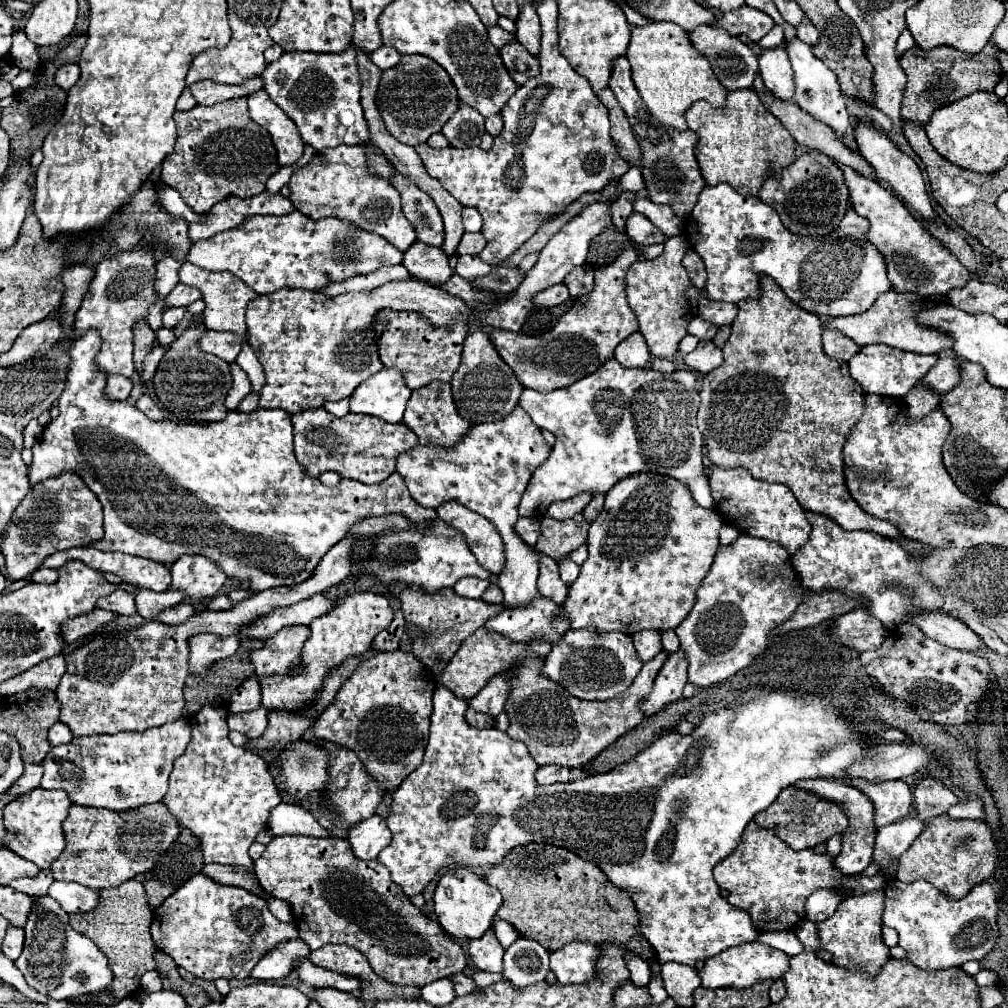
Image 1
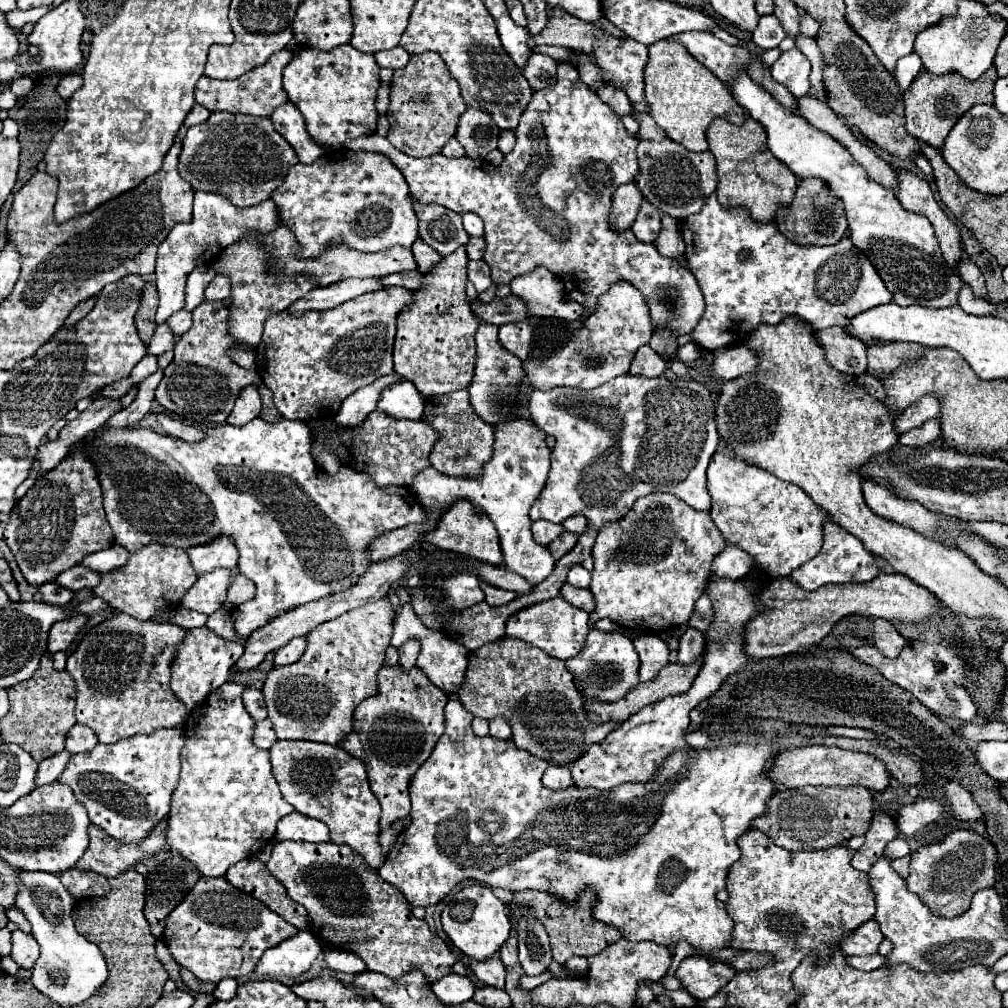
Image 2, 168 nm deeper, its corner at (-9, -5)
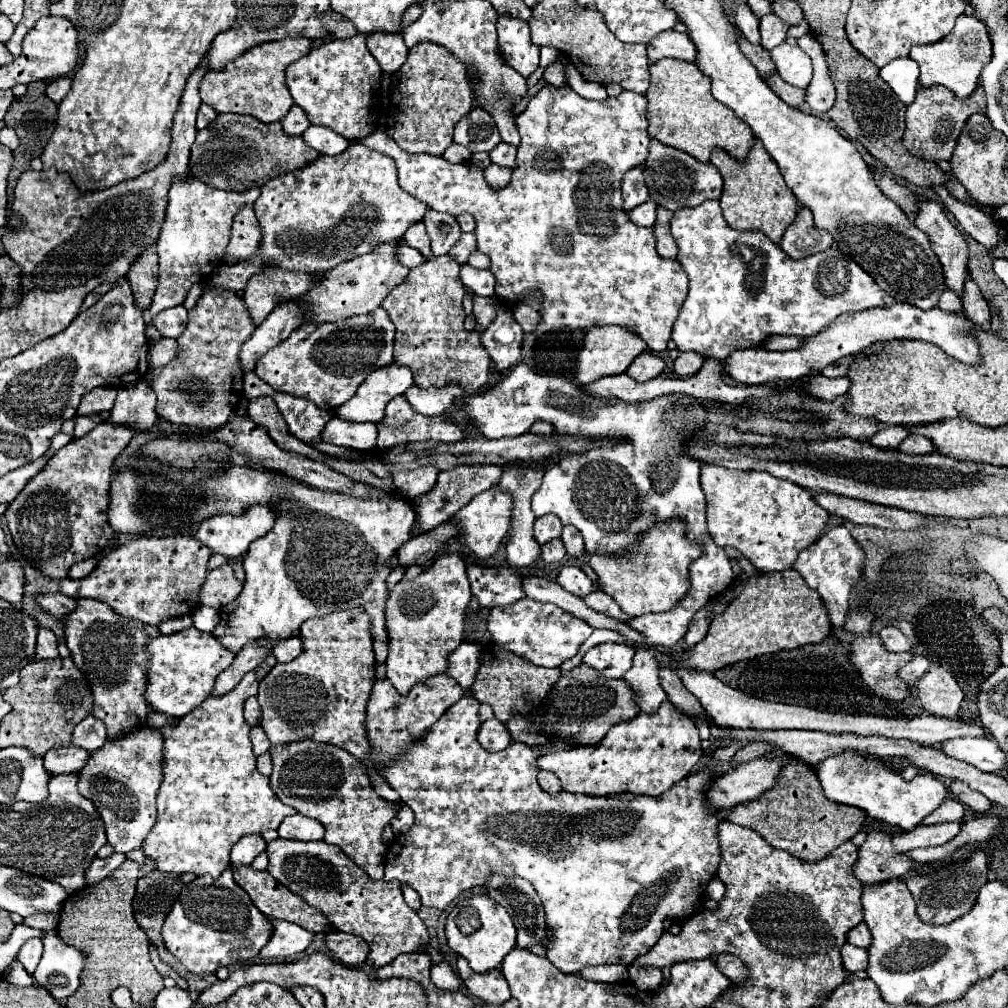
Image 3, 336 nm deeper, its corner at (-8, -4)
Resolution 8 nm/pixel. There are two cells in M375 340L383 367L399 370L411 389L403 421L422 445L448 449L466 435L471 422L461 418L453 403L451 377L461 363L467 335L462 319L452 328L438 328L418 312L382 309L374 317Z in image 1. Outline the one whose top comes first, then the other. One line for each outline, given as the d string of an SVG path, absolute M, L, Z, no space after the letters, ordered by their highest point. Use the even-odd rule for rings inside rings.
M382 309L377 311L374 321L375 340L383 367L399 370L411 391L432 381L450 382L456 374L467 335L462 319L452 328L438 328L418 312Z
M442 381L429 382L426 386L411 392L402 422L417 436L418 443L438 445L444 449L456 445L472 426L471 422L461 418L457 413L451 383Z

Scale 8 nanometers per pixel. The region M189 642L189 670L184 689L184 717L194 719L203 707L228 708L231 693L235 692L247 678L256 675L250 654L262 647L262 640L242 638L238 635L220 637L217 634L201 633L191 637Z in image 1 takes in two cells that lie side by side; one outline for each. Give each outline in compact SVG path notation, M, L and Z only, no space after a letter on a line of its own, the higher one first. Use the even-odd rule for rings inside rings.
M201 633L189 642L189 670L194 677L206 677L207 670L215 662L235 655L240 647L240 637L220 637L217 634Z
M242 638L236 654L215 662L207 670L206 677L188 676L184 689L184 717L188 720L194 719L196 714L206 706L228 708L231 693L235 692L243 682L246 682L247 678L256 675L256 670L250 660L250 654L253 650L262 647L262 643L263 641L259 639Z

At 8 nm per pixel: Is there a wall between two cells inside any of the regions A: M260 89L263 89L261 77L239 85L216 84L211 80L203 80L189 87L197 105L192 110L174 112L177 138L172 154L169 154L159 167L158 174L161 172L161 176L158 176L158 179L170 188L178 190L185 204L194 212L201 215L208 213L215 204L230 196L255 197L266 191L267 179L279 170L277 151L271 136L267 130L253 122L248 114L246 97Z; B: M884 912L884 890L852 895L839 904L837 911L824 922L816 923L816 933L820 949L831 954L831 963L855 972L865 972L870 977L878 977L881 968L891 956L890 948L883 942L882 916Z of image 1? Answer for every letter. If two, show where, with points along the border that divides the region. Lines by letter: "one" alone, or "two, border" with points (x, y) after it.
A: two, border (245, 97), (232, 97), (210, 105), (197, 105)
B: one

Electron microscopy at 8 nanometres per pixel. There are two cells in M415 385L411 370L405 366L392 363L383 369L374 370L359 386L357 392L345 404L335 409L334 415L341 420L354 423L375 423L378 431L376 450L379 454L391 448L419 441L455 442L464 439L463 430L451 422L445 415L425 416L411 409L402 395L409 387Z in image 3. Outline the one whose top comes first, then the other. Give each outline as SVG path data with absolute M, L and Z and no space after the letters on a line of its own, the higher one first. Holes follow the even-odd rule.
M392 363L369 374L351 399L335 409L334 415L358 424L377 424L384 417L387 403L413 385L411 370Z
M402 395L395 396L393 400L387 403L384 410L385 414L381 422L376 424L378 435L376 438L376 450L379 454L384 453L391 448L410 444L419 441L435 441L435 442L455 442L464 439L463 430L457 424L451 422L445 415L425 416L418 414L411 409L407 401L404 401Z

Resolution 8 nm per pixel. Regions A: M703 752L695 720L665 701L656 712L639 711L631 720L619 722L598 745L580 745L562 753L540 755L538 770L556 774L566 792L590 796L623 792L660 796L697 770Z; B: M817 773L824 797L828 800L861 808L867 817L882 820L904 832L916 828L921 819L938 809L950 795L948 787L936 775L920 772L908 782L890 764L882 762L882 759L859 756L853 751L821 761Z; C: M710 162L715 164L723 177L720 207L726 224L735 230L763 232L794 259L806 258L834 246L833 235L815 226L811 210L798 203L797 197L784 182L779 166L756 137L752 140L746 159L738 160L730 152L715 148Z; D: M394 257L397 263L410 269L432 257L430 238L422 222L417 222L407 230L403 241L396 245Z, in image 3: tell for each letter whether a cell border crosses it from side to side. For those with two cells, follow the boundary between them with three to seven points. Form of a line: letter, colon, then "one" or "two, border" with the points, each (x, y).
A: one
B: one
C: two, border (800, 205), (794, 219), (784, 230), (778, 243)
D: two, border (403, 241), (414, 247), (425, 259)

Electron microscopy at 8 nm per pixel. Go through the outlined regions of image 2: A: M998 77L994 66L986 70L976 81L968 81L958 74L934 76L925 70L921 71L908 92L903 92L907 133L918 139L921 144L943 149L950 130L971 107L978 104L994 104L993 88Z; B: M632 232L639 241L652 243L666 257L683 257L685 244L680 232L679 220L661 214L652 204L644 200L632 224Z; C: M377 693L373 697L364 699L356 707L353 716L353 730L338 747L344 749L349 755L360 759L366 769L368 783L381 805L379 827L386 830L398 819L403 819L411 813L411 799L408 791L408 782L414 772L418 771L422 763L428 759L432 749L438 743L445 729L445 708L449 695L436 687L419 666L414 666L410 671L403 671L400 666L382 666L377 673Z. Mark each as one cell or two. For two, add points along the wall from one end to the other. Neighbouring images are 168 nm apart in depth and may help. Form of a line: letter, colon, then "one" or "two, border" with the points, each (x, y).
A: one
B: two, border (661, 214), (661, 227), (653, 240), (654, 243)
C: one

